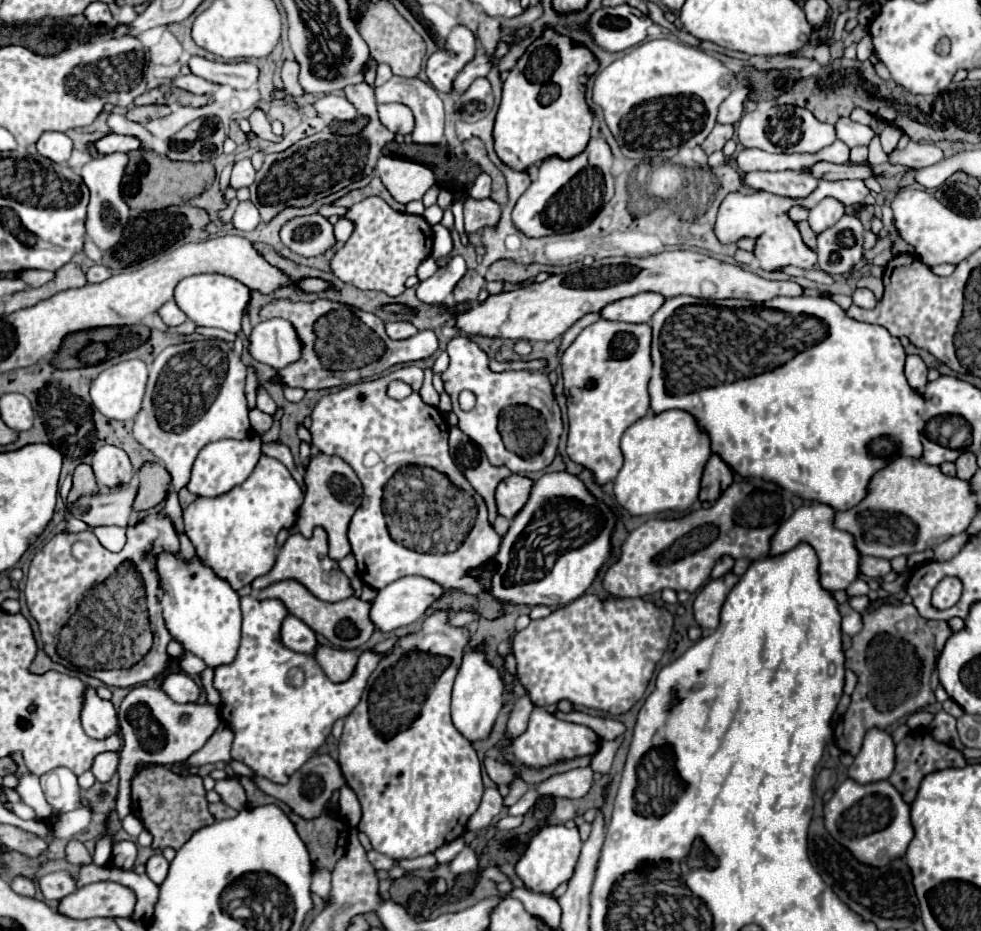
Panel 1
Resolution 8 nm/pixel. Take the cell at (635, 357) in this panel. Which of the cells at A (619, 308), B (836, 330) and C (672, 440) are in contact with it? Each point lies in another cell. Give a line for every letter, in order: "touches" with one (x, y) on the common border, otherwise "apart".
A: touches (622, 321)
B: touches (651, 366)
C: touches (620, 445)

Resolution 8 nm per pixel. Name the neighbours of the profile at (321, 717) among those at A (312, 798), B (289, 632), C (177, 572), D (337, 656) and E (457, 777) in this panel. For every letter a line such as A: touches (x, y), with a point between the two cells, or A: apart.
A: touches (290, 775)
B: touches (284, 644)
C: touches (240, 637)
D: touches (328, 676)
E: touches (356, 705)

